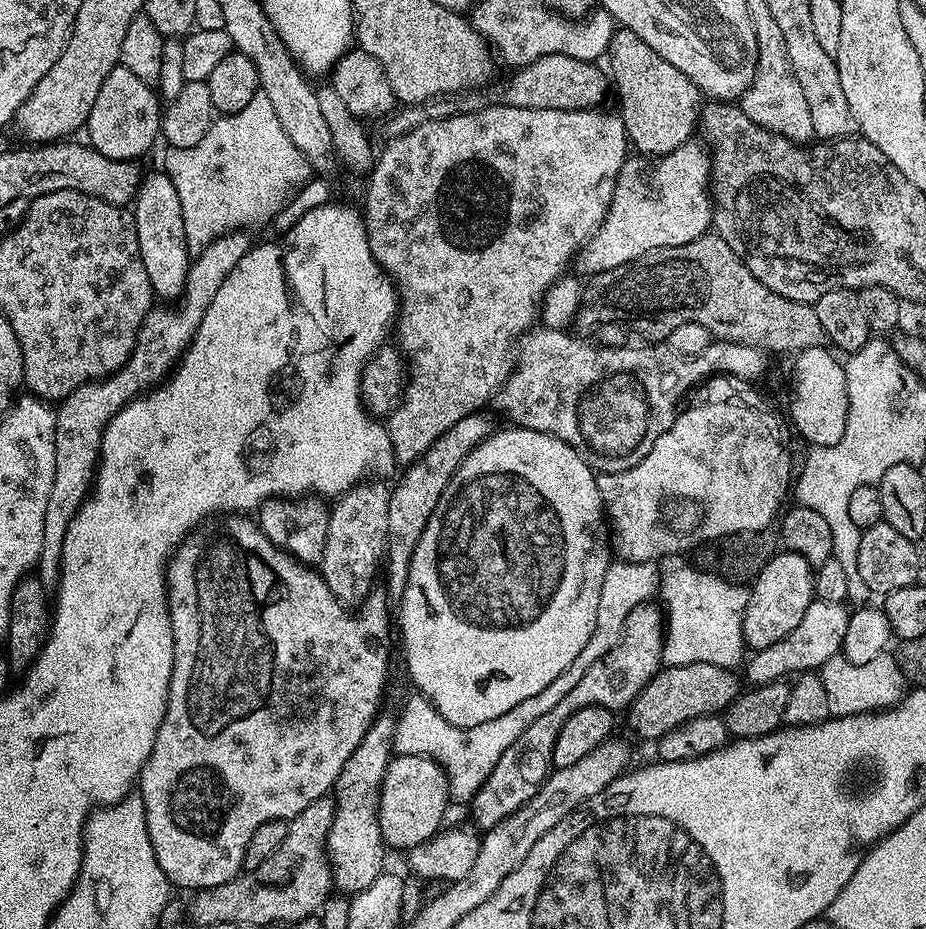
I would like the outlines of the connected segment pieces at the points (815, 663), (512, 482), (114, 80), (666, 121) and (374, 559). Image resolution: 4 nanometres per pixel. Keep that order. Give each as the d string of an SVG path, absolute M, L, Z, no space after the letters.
M813 599L806 614L802 614L802 622L798 622L798 626L794 626L794 630L786 634L782 642L774 642L774 646L753 651L747 657L746 668L748 664L749 680L747 683L752 686L769 684L771 680L784 680L795 677L801 672L816 672L823 668L834 657L841 655L849 615L850 608L847 603Z
M508 426L505 432L493 431L464 459L462 466L458 466L454 478L450 478L442 498L438 498L438 506L434 506L434 514L430 514L430 522L426 522L426 530L422 530L422 542L418 542L418 550L414 550L406 590L398 600L398 632L404 635L404 660L416 683L415 691L428 699L446 722L459 728L482 726L482 722L490 722L490 718L498 718L498 714L514 710L522 702L534 698L534 694L546 690L546 686L550 686L550 682L554 682L554 678L558 678L558 674L565 672L570 662L582 654L582 646L590 642L590 634L594 634L598 618L602 582L610 563L606 513L598 494L596 477L597 473L589 468L583 456L558 437L548 432Z
M117 66L106 74L106 82L102 82L102 90L98 90L98 98L94 98L94 106L88 115L86 125L87 143L97 148L106 158L115 160L139 161L152 148L152 143L160 136L160 117L162 104L156 101L153 85L142 82L135 74L130 74L122 66Z
M617 27L606 53L612 67L610 80L614 92L620 95L618 115L624 119L624 131L637 153L645 156L665 156L693 139L698 128L702 93L678 66L670 66L658 50L650 50L638 34Z
M361 482L331 505L324 559L318 568L330 590L345 606L363 605L374 591L372 583L381 571L388 546L389 485Z

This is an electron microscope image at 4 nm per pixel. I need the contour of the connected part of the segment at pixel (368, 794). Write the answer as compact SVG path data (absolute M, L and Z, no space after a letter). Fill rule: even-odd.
M380 714L373 721L369 732L362 738L361 745L354 750L349 760L342 766L334 785L334 803L336 813L328 831L328 862L332 865L332 879L335 887L344 894L355 894L366 890L374 878L383 876L386 871L384 852L386 845L380 829L380 791L388 773L388 764L392 761L394 734L396 733L397 717Z

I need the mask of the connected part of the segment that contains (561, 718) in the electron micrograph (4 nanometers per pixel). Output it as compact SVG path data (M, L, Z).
M649 602L638 606L626 618L624 632L618 641L605 656L586 674L582 674L578 686L558 702L558 706L553 706L542 714L542 718L534 718L529 724L524 725L522 734L498 758L494 770L490 770L490 778L472 795L470 807L472 807L472 820L477 824L475 827L480 830L487 830L498 826L510 814L517 812L523 804L530 802L534 794L544 781L548 779L553 771L552 755L554 754L554 742L558 738L558 730L566 726L566 718L578 710L593 704L613 710L627 709L635 700L636 696L648 685L650 678L655 676L662 667L664 658L664 630L666 627L666 616L659 607L655 608L655 603Z

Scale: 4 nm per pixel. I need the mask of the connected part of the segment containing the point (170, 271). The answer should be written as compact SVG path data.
M157 170L143 177L134 201L134 215L138 230L138 250L142 254L142 266L146 266L146 278L150 278L152 291L161 301L175 301L184 292L184 283L190 263L186 246L186 226L182 226L182 202L178 202L178 190L170 182L167 172Z

